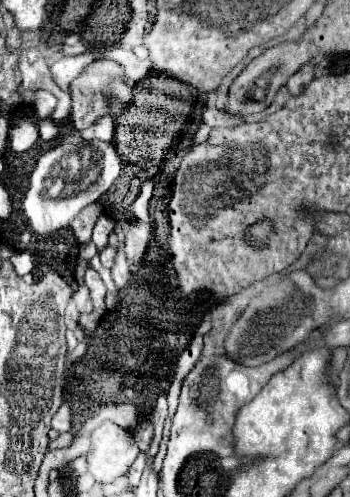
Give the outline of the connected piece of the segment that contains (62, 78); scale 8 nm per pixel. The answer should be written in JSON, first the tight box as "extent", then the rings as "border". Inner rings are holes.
{"extent":[52,52,98,90],"border":[[[84,52],[84,54],[78,54],[78,56],[66,56],[62,60],[58,60],[56,64],[52,64],[52,78],[54,82],[62,88],[62,90],[68,90],[72,80],[82,72],[86,70],[86,66],[90,66],[98,56],[94,52]]]}

